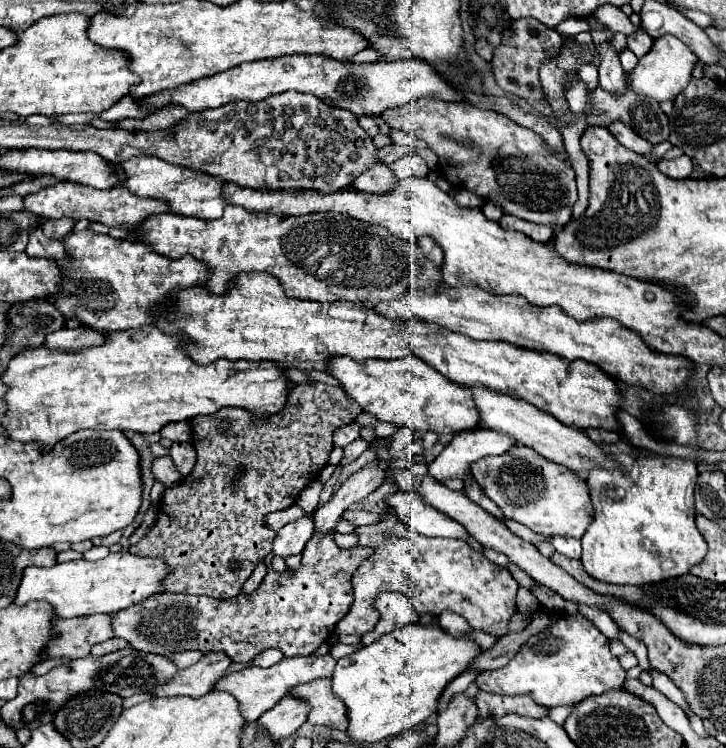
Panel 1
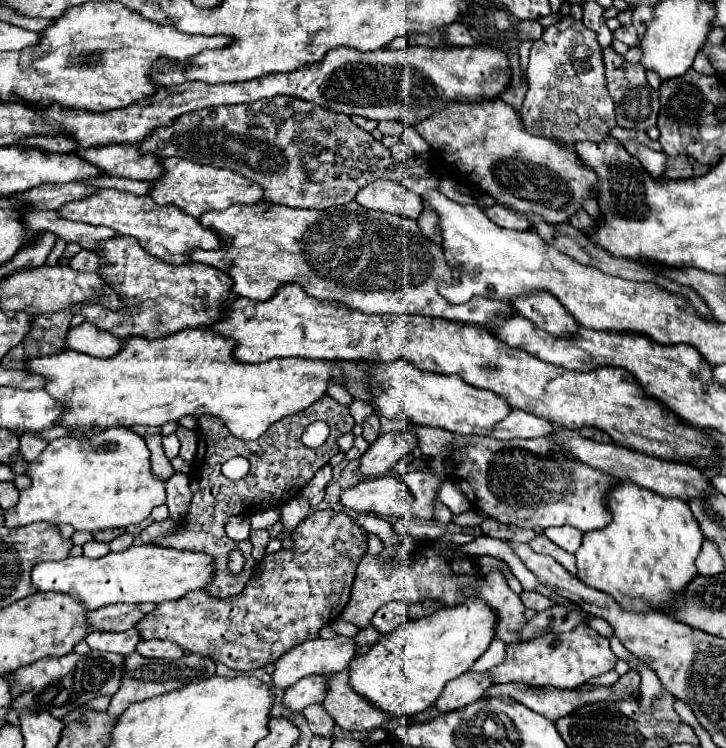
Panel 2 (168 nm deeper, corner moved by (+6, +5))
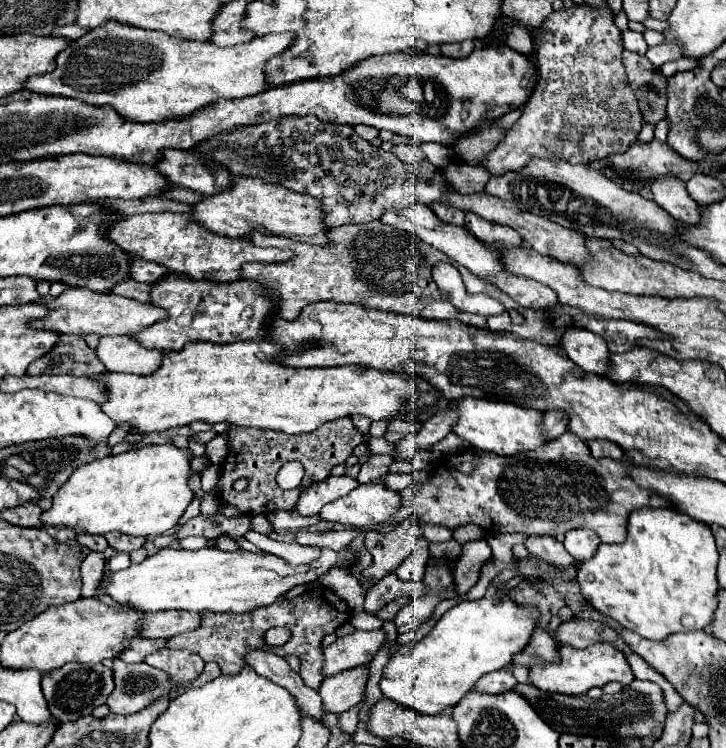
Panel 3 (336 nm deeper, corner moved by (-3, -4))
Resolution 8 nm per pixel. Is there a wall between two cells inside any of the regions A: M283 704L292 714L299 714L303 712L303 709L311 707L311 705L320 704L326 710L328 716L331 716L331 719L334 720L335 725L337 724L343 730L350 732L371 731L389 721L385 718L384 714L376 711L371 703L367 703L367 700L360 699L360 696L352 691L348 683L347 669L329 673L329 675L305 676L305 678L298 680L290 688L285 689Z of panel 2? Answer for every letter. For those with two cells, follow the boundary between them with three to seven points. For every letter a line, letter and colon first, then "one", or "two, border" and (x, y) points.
A: two, border (328, 675), (326, 690), (320, 703)

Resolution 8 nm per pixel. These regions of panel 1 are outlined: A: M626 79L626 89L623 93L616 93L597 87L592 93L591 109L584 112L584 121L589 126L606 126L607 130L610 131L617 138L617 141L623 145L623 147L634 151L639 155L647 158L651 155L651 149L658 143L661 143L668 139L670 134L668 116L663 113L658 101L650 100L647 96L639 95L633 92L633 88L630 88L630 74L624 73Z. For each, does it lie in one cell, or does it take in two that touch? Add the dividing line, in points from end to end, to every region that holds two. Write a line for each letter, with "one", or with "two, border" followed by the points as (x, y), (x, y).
A: two, border (606, 126), (615, 120), (621, 120), (653, 146)

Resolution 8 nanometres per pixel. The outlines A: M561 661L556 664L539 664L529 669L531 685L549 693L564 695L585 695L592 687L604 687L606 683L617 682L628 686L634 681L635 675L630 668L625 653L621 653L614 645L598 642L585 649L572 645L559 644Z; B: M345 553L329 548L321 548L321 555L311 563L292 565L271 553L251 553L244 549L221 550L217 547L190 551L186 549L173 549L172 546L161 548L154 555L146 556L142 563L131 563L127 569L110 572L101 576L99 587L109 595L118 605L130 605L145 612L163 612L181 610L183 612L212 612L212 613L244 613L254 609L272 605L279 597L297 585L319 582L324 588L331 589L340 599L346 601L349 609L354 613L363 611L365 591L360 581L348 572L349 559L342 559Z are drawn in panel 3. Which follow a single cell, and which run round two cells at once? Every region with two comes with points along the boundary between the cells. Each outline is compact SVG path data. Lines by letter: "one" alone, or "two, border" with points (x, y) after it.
A: one
B: two, border (345, 567), (332, 566), (319, 579)

